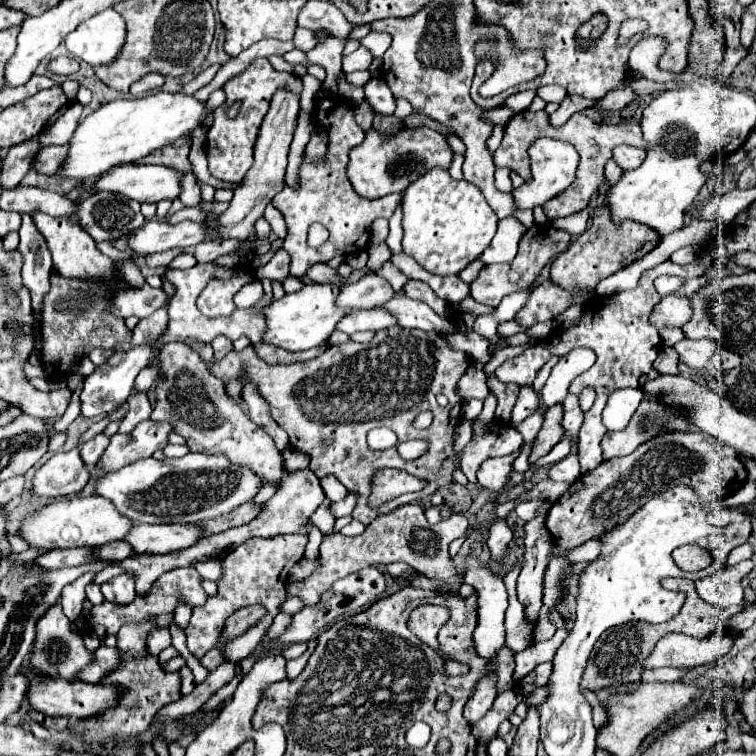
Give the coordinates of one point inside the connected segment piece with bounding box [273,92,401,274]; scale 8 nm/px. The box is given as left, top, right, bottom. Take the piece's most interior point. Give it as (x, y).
(324, 195)

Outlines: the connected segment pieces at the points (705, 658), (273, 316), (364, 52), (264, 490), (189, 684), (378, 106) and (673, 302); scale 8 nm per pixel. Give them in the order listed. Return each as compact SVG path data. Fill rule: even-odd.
M669 634L657 642L649 660L645 660L645 668L691 668L709 664L727 654L734 641L735 637L728 635L713 634L711 640L697 640L685 634Z
M305 284L303 290L293 292L293 294L285 294L281 300L273 302L267 310L267 332L263 336L263 342L271 342L275 346L281 346L285 350L309 350L315 346L321 346L329 340L329 336L333 334L337 322L349 314L349 308L341 308L335 304L337 296L341 292L339 284Z
M357 48L351 56L343 58L343 72L352 73L367 70L371 60L373 60L373 56L367 48Z
M267 483L258 492L257 496L253 499L253 502L255 502L255 504L264 504L275 494L277 490L278 490L277 485Z
M183 666L183 668L179 670L179 676L181 676L181 692L183 692L183 694L189 694L189 692L193 690L193 686L195 686L195 680L193 680L191 670L189 670L187 666Z
M375 76L365 84L365 96L367 96L367 100L371 102L371 106L377 112L381 112L385 116L393 116L395 98L389 92L389 88L387 88L387 84L385 84L385 80L381 76Z
M667 294L655 306L655 312L651 312L651 322L657 326L657 330L663 326L683 326L691 314L691 296Z

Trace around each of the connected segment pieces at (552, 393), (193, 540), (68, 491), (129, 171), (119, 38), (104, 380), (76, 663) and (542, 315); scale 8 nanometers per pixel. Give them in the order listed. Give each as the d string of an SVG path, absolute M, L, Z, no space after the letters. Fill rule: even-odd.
M583 346L573 348L569 354L561 356L557 366L551 370L549 380L541 388L541 400L545 402L545 406L563 402L573 378L579 376L581 372L585 372L591 366L591 362L595 362L595 352L591 348L583 348Z
M137 524L125 538L137 554L169 554L197 544L207 532L199 524Z
M79 450L53 454L33 478L33 492L47 498L73 496L83 490L89 480L89 470L81 464Z
M123 164L97 182L99 190L119 192L139 202L175 200L181 194L181 172L155 164Z
M107 8L69 32L65 44L75 58L91 66L103 66L117 60L125 34L125 20L113 8Z
M133 346L129 350L121 350L115 352L107 364L95 368L95 372L91 376L87 376L85 386L81 390L81 416L83 418L91 418L91 416L99 416L99 414L109 414L113 410L117 410L131 394L133 390L133 380L139 374L139 370L143 370L157 354L157 346Z
M61 604L57 608L49 608L49 616L37 624L37 640L33 644L33 668L39 670L45 678L63 678L67 682L73 682L79 678L79 672L95 660L95 652L85 648L85 642L81 636L73 636L69 632L69 618L63 614Z
M549 280L541 282L529 296L529 302L517 312L515 320L523 326L533 326L537 322L553 320L571 304L569 294L553 286Z

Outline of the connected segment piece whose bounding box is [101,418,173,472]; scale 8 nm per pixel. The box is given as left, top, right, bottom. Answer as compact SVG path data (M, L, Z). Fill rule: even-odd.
M149 418L143 420L135 428L135 432L131 432L131 436L117 432L101 456L101 468L105 472L113 472L141 458L151 456L155 450L163 450L169 444L171 432L171 424L153 422Z

